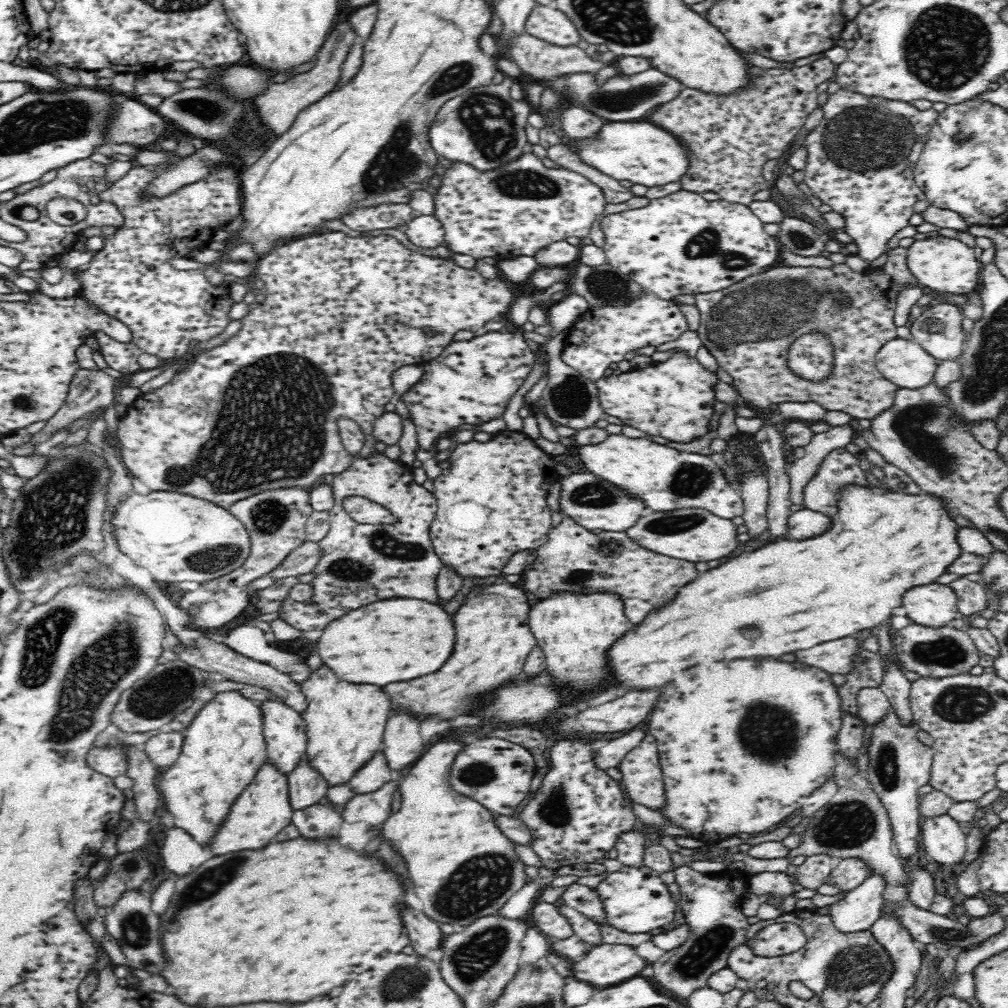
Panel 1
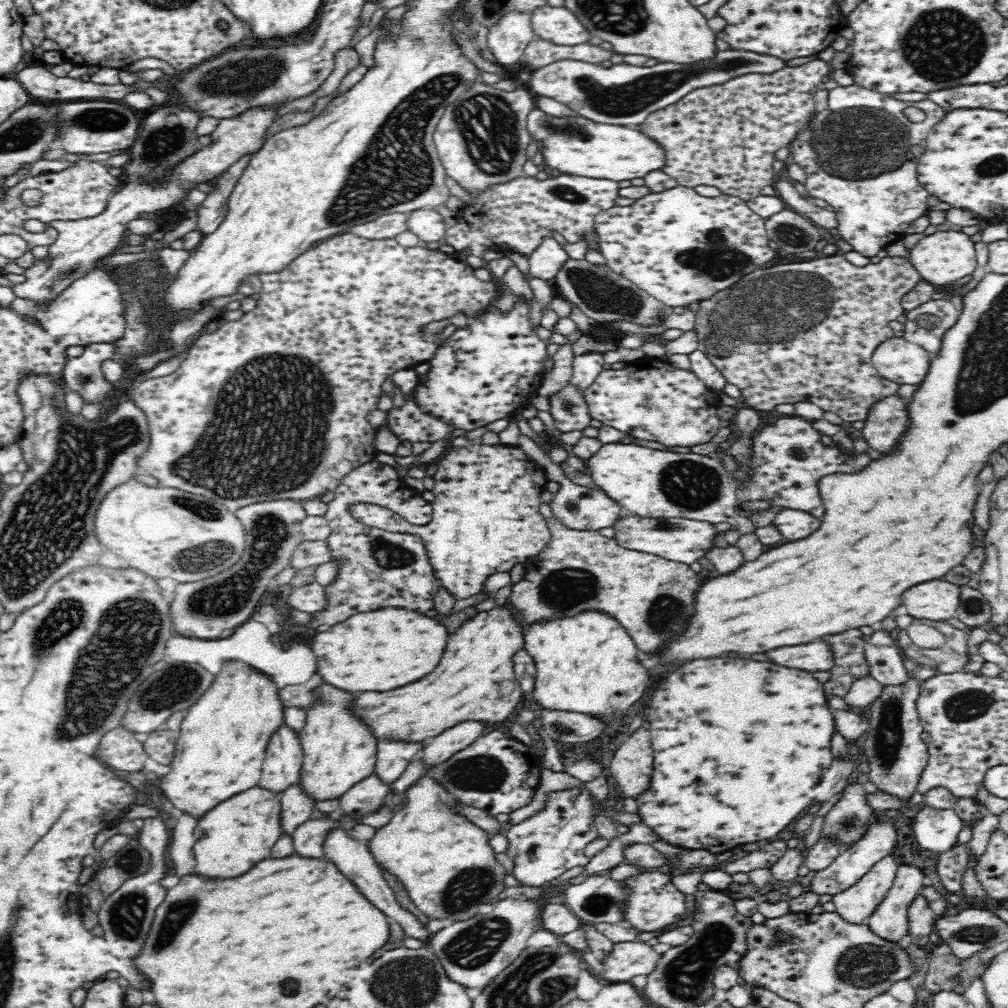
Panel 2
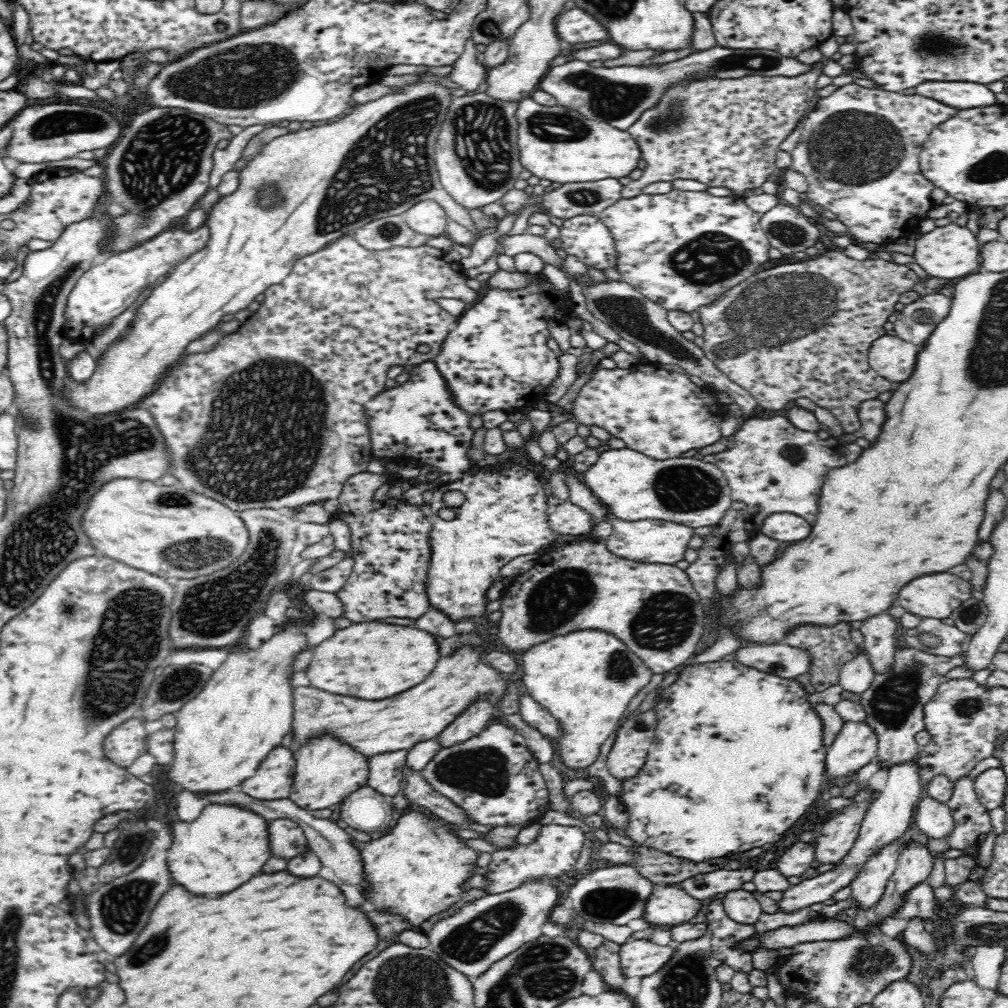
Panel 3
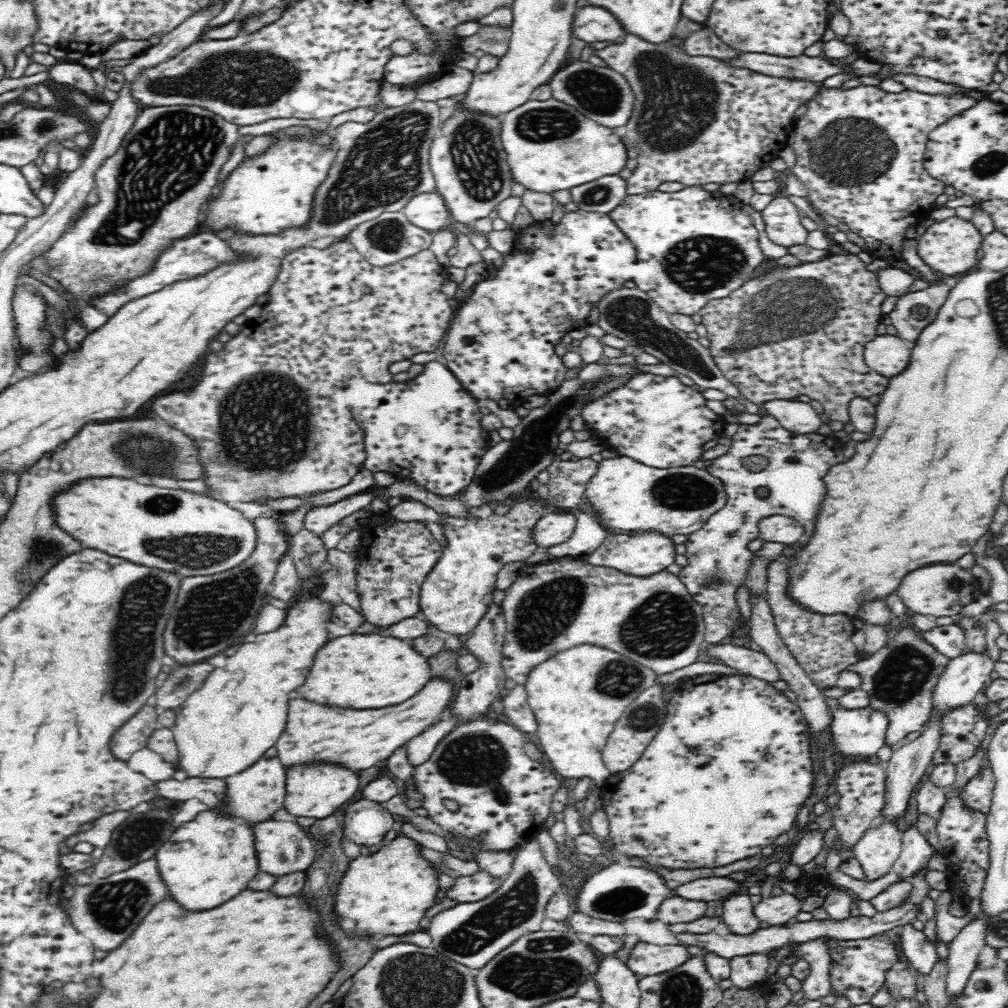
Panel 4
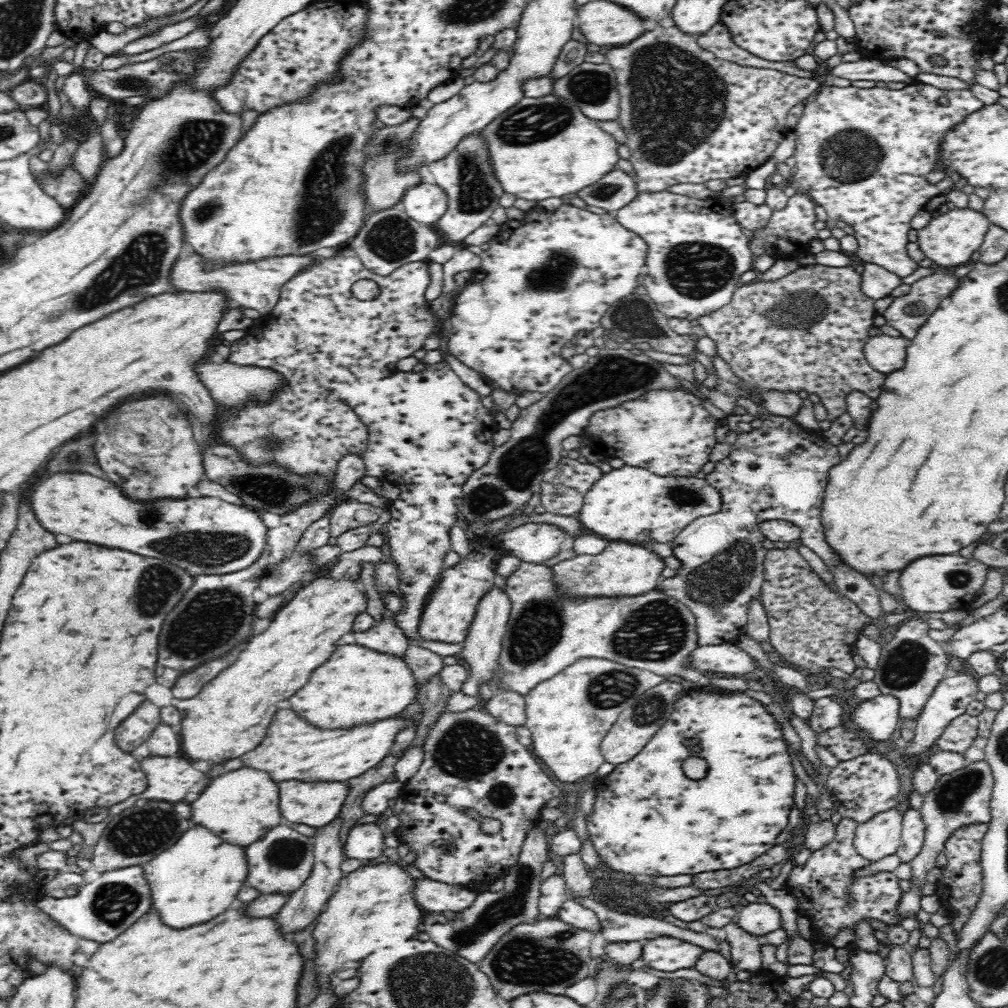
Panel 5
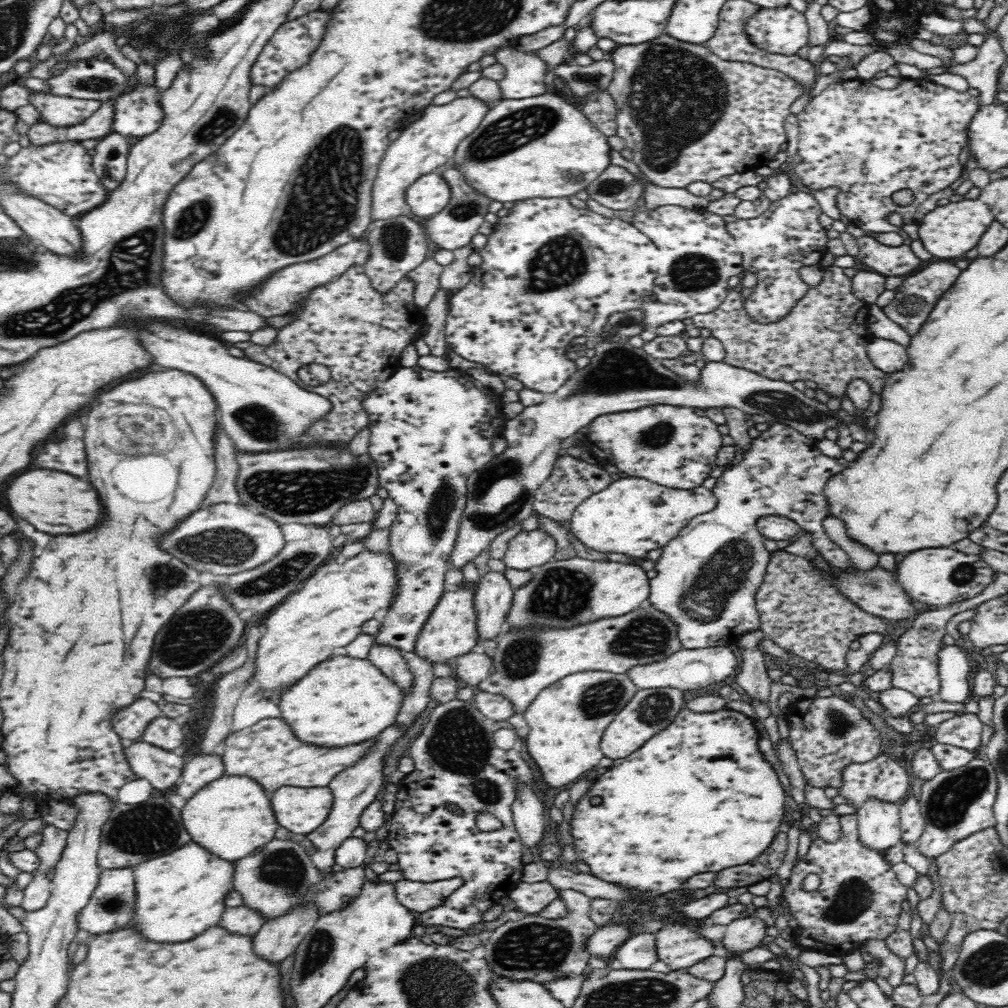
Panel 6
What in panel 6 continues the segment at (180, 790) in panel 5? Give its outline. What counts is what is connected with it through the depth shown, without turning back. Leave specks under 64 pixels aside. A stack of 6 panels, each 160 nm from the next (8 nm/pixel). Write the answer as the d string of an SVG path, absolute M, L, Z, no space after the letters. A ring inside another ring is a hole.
M138 740L124 749L131 769L139 778L146 779L152 789L166 791L177 786L185 767L184 757L174 751Z

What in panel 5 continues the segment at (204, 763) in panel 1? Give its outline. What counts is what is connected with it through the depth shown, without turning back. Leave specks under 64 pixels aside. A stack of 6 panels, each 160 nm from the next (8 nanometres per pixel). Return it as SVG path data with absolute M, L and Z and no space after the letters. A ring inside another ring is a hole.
M318 578L310 584L294 592L294 598L276 614L270 628L258 636L254 636L248 646L238 654L238 660L224 668L220 674L215 673L210 682L206 682L200 693L187 700L172 700L172 706L180 711L180 722L177 733L180 736L182 754L188 760L202 760L208 766L223 765L234 759L241 759L246 753L251 753L263 742L268 727L271 725L275 714L280 710L278 704L289 700L300 688L304 687L312 674L312 670L318 668L322 662L326 662L334 649L338 638L344 632L352 631L354 618L366 610L367 597L364 590L358 589L360 581L330 580Z

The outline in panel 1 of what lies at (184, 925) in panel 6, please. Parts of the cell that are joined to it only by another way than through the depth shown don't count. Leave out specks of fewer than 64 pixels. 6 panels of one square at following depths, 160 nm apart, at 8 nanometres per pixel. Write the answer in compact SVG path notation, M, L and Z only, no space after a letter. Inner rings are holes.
M269 758L264 760L252 782L234 801L230 814L220 827L218 836L210 843L209 849L218 854L228 854L242 848L262 848L271 842L285 826L291 822L293 808L289 799L289 782L284 774Z

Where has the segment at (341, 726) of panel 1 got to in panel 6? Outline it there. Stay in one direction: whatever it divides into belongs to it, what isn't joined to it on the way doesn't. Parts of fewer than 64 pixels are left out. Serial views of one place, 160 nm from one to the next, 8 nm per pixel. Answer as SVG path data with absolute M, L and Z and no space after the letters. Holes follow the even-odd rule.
M280 786L270 795L279 826L288 828L302 840L328 818L334 800L328 786Z

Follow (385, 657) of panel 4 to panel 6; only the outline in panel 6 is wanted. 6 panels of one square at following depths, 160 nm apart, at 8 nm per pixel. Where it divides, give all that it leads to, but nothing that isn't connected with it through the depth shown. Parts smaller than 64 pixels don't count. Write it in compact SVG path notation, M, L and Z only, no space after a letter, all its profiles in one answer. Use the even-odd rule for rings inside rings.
M337 655L312 669L279 700L281 717L302 742L346 746L378 736L394 725L405 698L402 687L367 658Z

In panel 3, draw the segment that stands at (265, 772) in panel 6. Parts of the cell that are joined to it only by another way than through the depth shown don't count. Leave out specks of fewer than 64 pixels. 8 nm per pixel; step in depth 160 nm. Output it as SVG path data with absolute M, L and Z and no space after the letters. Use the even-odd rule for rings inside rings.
M494 642L483 643L464 644L464 646L456 648L454 652L450 652L448 656L440 656L434 670L428 674L424 682L420 682L416 687L410 688L402 694L396 694L392 698L384 698L378 700L378 702L347 695L331 694L316 689L310 684L309 686L293 688L293 723L291 726L294 737L291 748L296 748L297 744L304 744L308 738L312 738L318 732L322 734L325 730L325 732L335 734L342 742L347 742L354 747L354 750L361 752L364 756L371 757L374 754L411 749L419 742L436 739L459 714L462 714L474 702L484 700L494 705L495 708L499 708L499 701L505 696L510 677L508 673L496 670L495 666L490 666L483 660L486 653L496 651L500 647L496 646Z

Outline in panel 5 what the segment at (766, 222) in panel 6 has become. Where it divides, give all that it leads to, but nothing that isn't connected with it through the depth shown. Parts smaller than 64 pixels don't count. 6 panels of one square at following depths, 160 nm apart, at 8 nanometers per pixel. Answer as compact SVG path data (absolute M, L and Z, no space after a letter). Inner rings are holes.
M796 192L788 199L788 206L784 210L773 212L772 218L766 228L755 232L755 238L749 242L752 254L757 257L764 252L764 244L772 246L779 256L790 256L798 259L804 254L808 254L810 242L818 236L814 223L817 222L815 208L816 203L805 193Z

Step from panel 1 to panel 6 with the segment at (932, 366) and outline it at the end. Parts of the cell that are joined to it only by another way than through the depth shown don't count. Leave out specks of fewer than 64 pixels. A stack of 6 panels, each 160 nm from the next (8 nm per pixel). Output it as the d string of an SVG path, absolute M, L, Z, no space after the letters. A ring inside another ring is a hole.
M875 336L867 344L867 356L882 372L898 372L909 360L907 346Z

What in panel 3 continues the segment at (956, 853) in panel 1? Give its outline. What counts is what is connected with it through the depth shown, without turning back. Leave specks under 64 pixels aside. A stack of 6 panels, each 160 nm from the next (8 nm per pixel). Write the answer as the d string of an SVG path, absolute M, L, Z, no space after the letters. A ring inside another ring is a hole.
M930 797L919 800L913 820L926 837L938 840L948 838L955 825L950 807Z

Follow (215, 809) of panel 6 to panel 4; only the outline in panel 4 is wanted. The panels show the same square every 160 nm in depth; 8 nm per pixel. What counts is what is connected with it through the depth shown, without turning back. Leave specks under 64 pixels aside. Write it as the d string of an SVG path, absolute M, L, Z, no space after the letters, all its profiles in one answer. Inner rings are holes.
M277 756L272 758L262 757L251 767L237 775L226 777L227 797L219 812L229 814L234 818L241 818L248 824L256 824L272 819L272 814L284 806L286 796L287 773L285 766Z

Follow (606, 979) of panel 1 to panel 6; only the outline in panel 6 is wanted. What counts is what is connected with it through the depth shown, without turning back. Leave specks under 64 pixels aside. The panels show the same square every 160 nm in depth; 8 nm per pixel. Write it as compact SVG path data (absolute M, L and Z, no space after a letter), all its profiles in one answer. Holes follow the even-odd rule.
M674 923L658 930L654 936L656 957L672 971L685 971L700 960L717 954L712 943L696 933L694 926Z

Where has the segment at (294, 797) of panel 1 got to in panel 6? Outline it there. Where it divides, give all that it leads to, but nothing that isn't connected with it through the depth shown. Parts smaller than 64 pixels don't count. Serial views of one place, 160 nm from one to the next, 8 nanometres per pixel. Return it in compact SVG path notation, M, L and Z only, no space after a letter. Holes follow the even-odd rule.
M272 838L261 848L235 862L233 888L242 895L243 904L264 915L266 921L284 914L298 902L315 900L321 914L344 908L344 904L360 894L360 886L364 884L364 865L362 867L344 869L335 879L322 878L320 871L312 863L308 844L302 839Z

